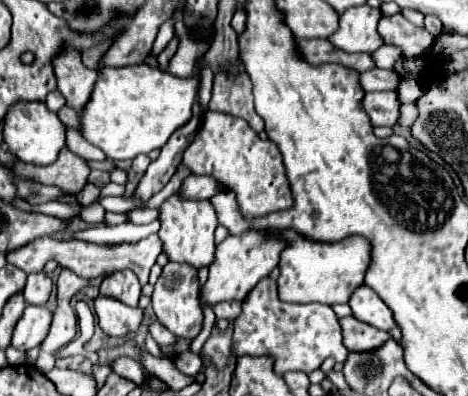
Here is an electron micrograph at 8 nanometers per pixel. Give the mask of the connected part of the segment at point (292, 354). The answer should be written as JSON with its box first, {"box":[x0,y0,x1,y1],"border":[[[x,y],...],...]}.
{"box":[233,278,349,374],"border":[[[263,278],[251,294],[243,300],[243,310],[235,318],[233,354],[235,356],[273,356],[275,372],[285,374],[289,370],[313,372],[325,358],[333,356],[337,362],[345,362],[349,350],[341,342],[341,326],[331,310],[323,304],[285,304],[277,296],[277,284],[271,278]]]}

